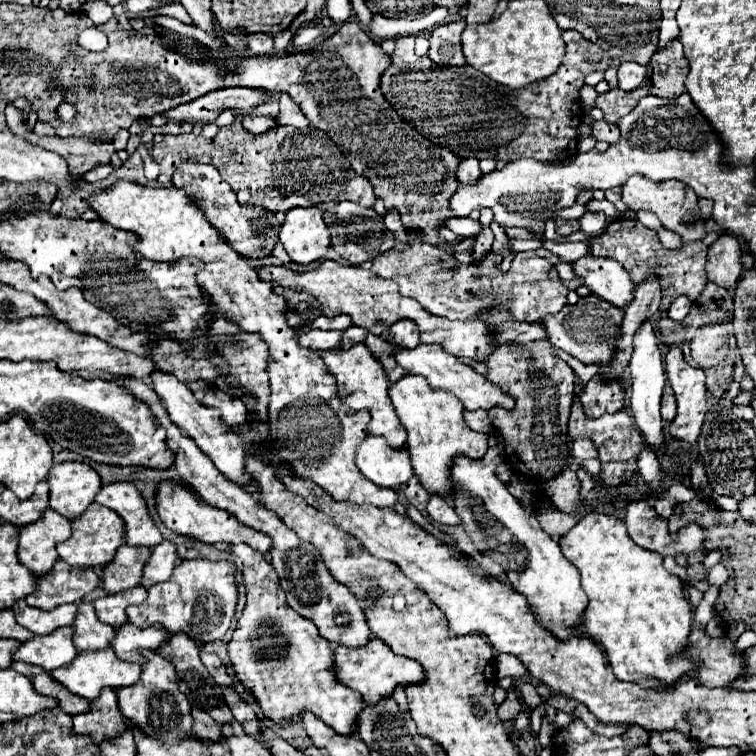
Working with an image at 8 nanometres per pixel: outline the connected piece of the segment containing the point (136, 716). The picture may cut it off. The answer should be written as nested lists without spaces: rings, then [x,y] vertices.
[[[144,651],[144,657],[148,659],[142,669],[142,677],[132,687],[120,687],[118,689],[118,705],[120,711],[128,721],[136,725],[146,737],[156,737],[156,741],[168,741],[176,737],[190,737],[192,733],[192,715],[190,715],[190,703],[180,693],[178,681],[176,681],[176,669],[174,665],[158,657],[156,651]]]

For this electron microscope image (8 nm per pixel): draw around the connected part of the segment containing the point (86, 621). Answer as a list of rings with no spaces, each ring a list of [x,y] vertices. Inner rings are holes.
[[[84,601],[78,605],[78,615],[74,621],[74,645],[78,651],[108,649],[114,635],[114,627],[98,621],[92,603]]]

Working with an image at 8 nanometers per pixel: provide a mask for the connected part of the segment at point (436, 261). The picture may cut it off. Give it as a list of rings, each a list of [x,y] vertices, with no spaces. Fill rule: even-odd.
[[[420,243],[380,253],[372,261],[372,271],[382,279],[394,281],[404,297],[420,301],[420,305],[432,315],[458,321],[466,321],[478,309],[500,305],[506,299],[512,299],[510,311],[518,321],[538,321],[548,313],[558,313],[566,305],[568,295],[568,289],[560,281],[554,265],[548,259],[538,257],[534,251],[518,253],[516,265],[504,273],[498,267],[484,269],[480,265],[462,265],[442,247]]]

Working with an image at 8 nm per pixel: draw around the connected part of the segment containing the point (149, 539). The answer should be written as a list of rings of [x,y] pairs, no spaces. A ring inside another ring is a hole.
[[[118,481],[104,485],[102,491],[96,495],[96,503],[116,511],[124,519],[128,545],[156,547],[164,539],[154,521],[150,519],[146,503],[138,489],[134,487],[134,483]]]

